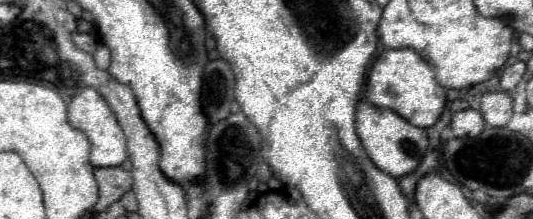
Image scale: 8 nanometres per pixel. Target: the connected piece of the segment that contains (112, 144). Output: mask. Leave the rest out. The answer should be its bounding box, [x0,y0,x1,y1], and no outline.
[69,87,127,167]

